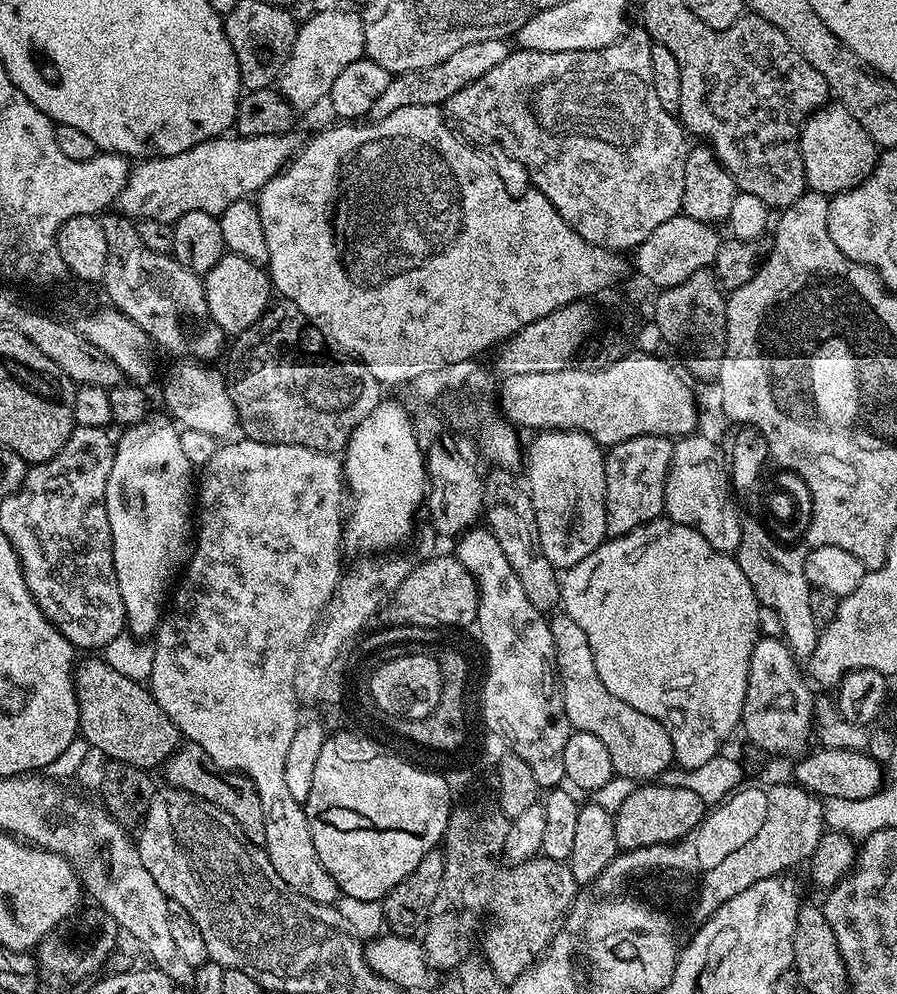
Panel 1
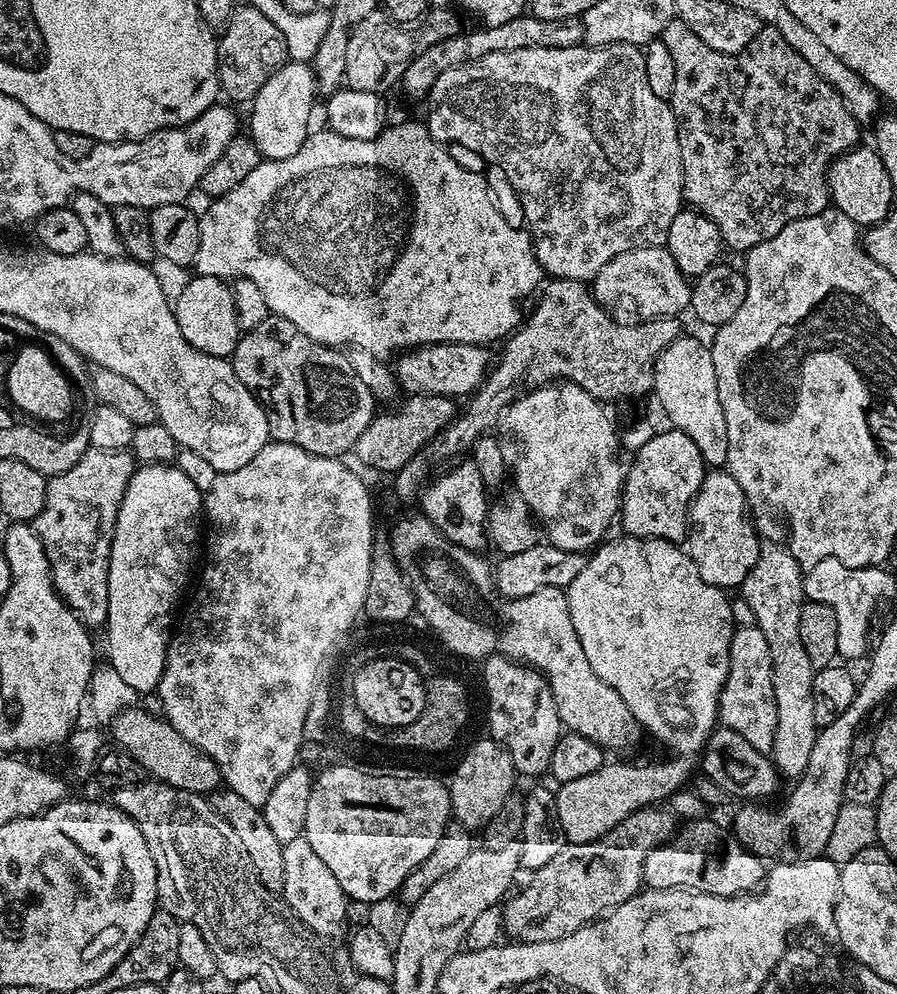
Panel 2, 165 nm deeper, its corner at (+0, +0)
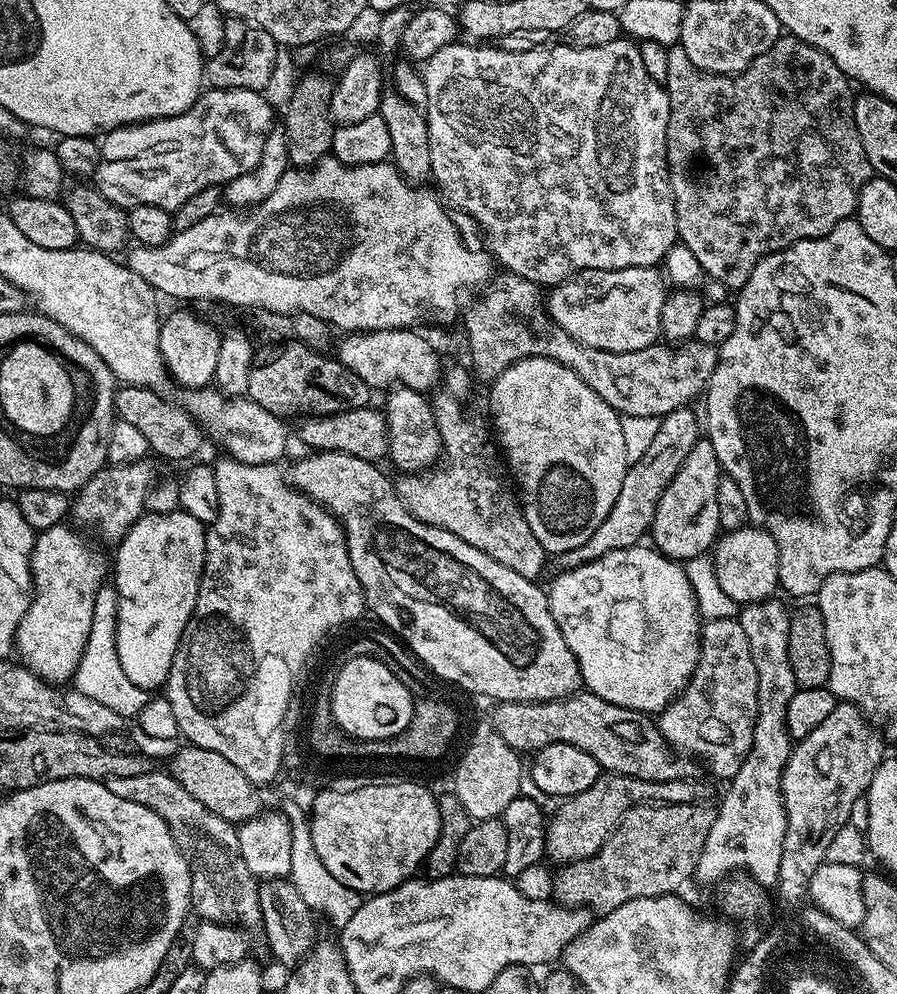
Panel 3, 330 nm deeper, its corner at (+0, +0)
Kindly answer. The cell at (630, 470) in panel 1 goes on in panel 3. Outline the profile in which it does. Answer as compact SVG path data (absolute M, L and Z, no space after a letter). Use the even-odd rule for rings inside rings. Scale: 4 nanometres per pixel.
M707 438L697 440L670 486L662 490L662 498L658 498L658 510L650 529L650 540L656 551L677 562L687 562L713 551L721 531L717 505L721 475L718 454L714 454L712 443Z

